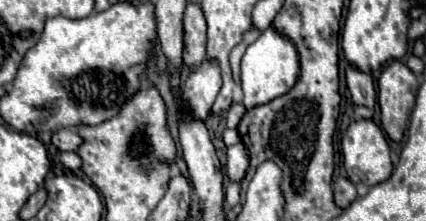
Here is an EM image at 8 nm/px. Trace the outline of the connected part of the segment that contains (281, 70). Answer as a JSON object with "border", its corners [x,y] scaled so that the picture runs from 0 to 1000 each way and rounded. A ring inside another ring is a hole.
{"border":[[[643,127],[620,136],[596,199],[582,208],[573,262],[568,262],[568,407],[573,407],[573,480],[587,498],[596,480],[624,471],[643,452],[648,434],[662,434],[685,398],[685,380],[700,362],[704,290],[690,199],[653,154]]]}

